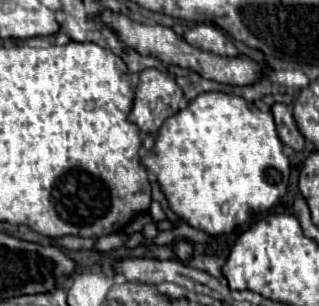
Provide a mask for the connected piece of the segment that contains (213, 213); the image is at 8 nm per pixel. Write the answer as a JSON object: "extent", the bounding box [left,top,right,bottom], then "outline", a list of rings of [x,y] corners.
{"extent":[141,91,289,235],"outline":[[[219,91],[201,93],[183,111],[167,117],[153,149],[143,155],[141,165],[155,173],[171,211],[193,229],[209,235],[231,233],[249,221],[251,215],[271,209],[285,195],[289,179],[289,159],[277,137],[273,115],[257,109],[243,97]]]}

